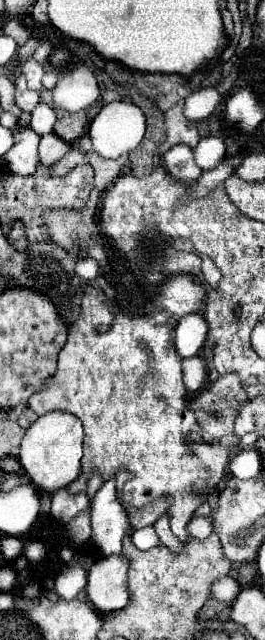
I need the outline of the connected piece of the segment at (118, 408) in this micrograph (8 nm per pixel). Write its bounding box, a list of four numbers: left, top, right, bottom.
[28,275,244,543]

